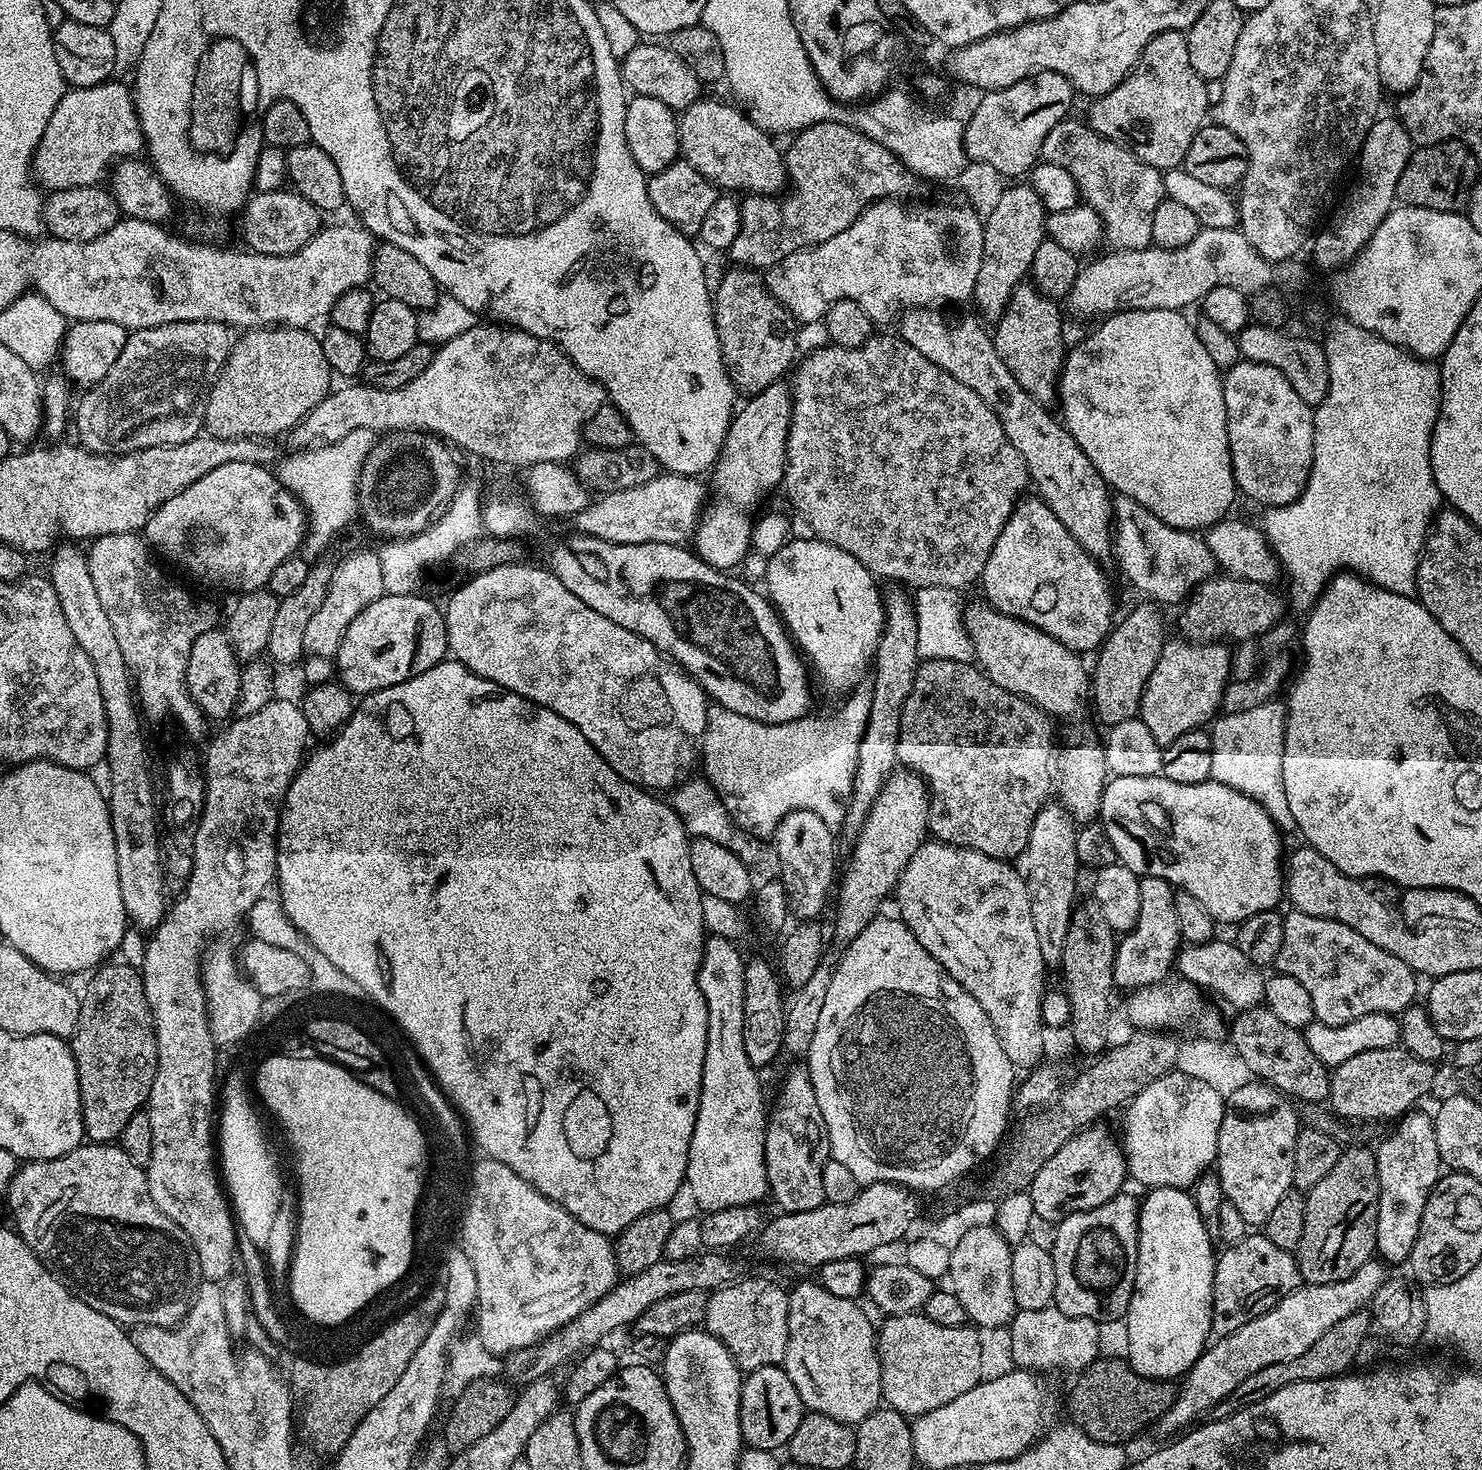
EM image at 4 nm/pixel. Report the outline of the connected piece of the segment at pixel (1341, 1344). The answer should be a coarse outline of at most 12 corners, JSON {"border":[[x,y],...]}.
{"border":[[1364,1310],[1306,1354],[1250,1374],[1211,1419],[1259,1406],[1287,1384],[1345,1375],[1368,1332]]}

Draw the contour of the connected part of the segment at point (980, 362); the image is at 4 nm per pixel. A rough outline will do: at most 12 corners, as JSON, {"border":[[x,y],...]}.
{"border":[[932,306],[900,339],[970,386],[1035,495],[1089,556],[1114,548],[1113,497],[1082,446],[1018,386],[979,319]]}

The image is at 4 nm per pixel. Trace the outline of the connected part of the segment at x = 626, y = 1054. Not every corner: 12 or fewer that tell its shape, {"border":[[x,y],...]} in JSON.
{"border":[[465,664],[286,790],[278,899],[489,1160],[685,1187],[671,803]]}

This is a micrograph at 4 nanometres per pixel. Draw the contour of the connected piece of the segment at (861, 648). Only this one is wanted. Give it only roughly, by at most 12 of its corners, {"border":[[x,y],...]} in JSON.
{"border":[[789,539],[766,595],[815,683],[876,659],[881,585],[854,554]]}

